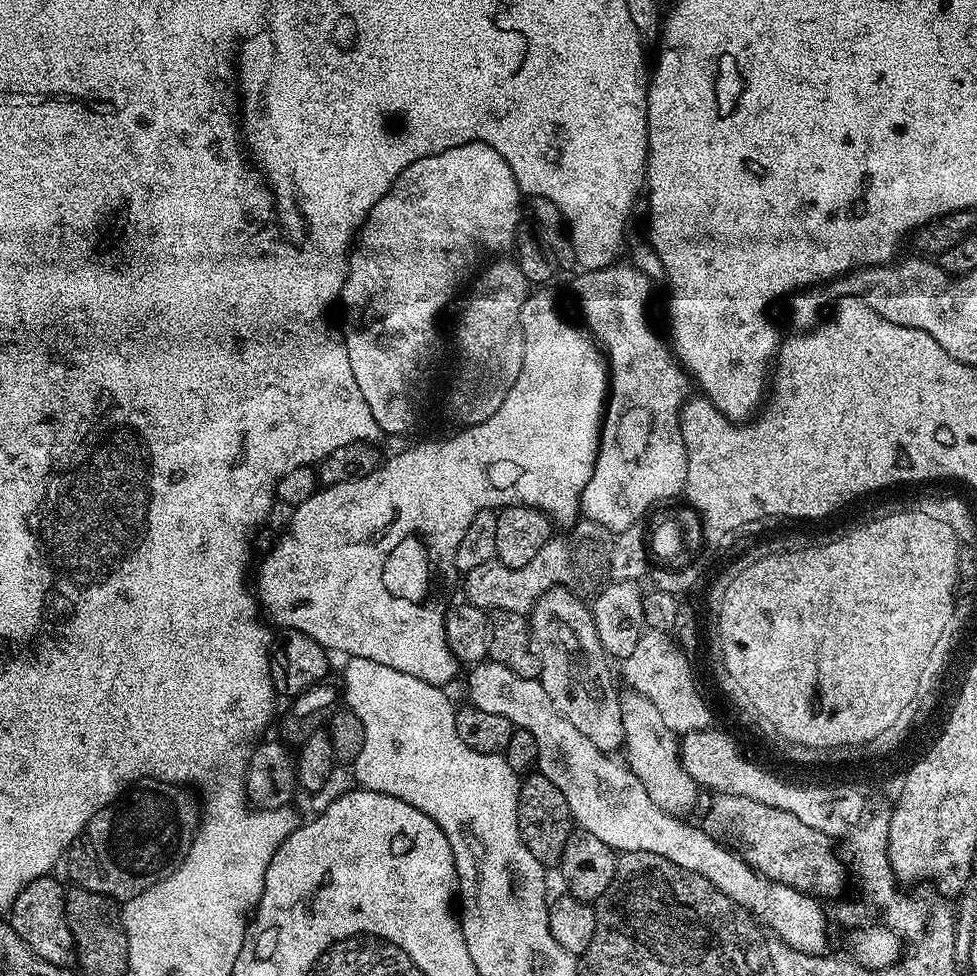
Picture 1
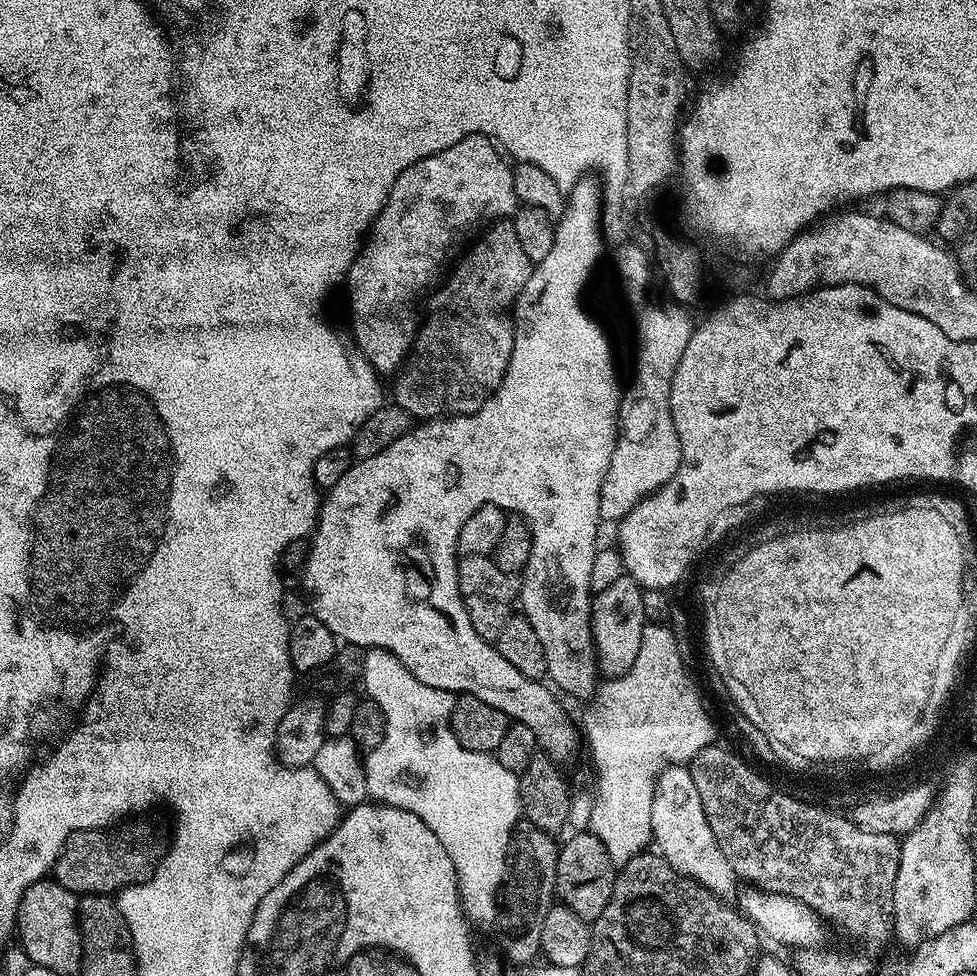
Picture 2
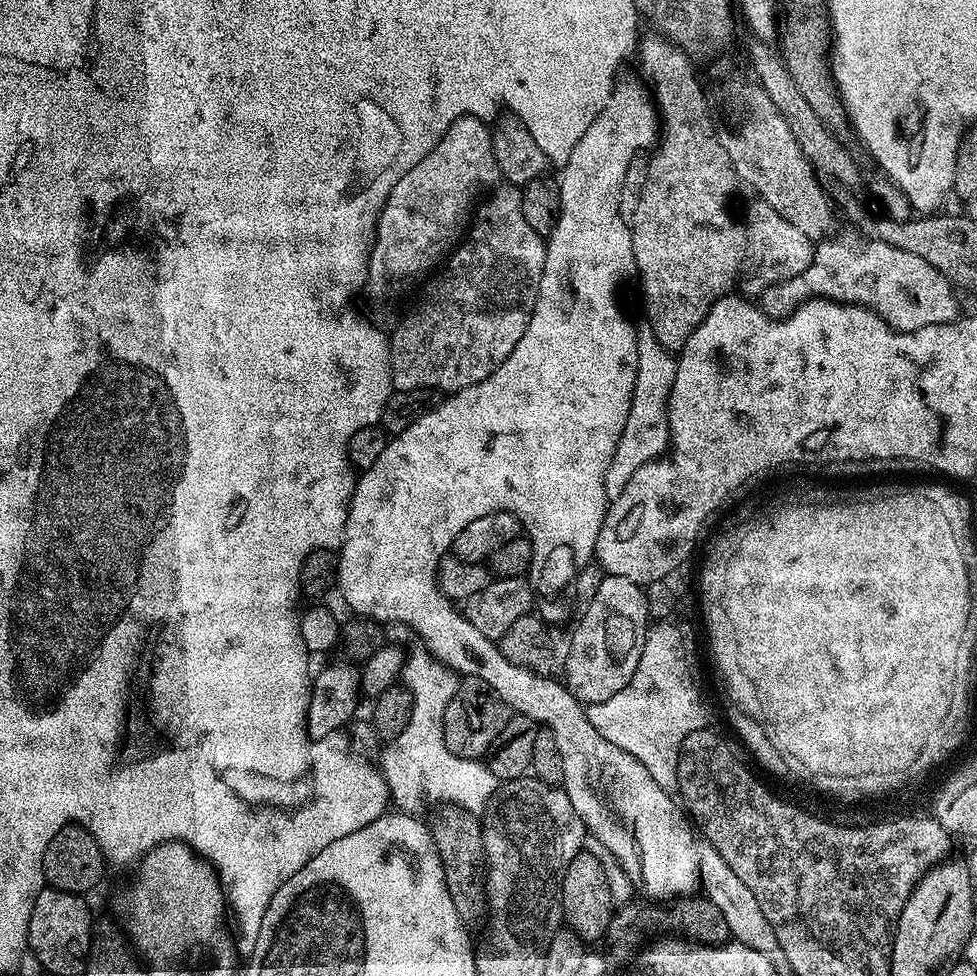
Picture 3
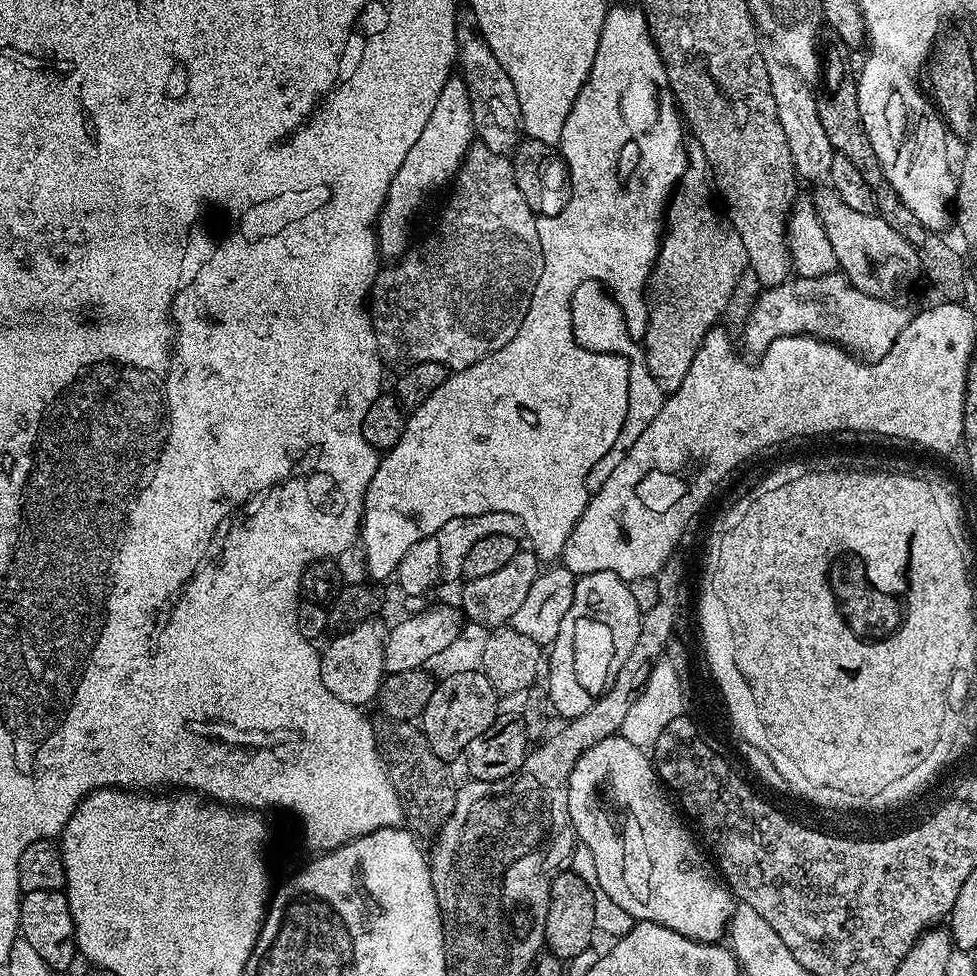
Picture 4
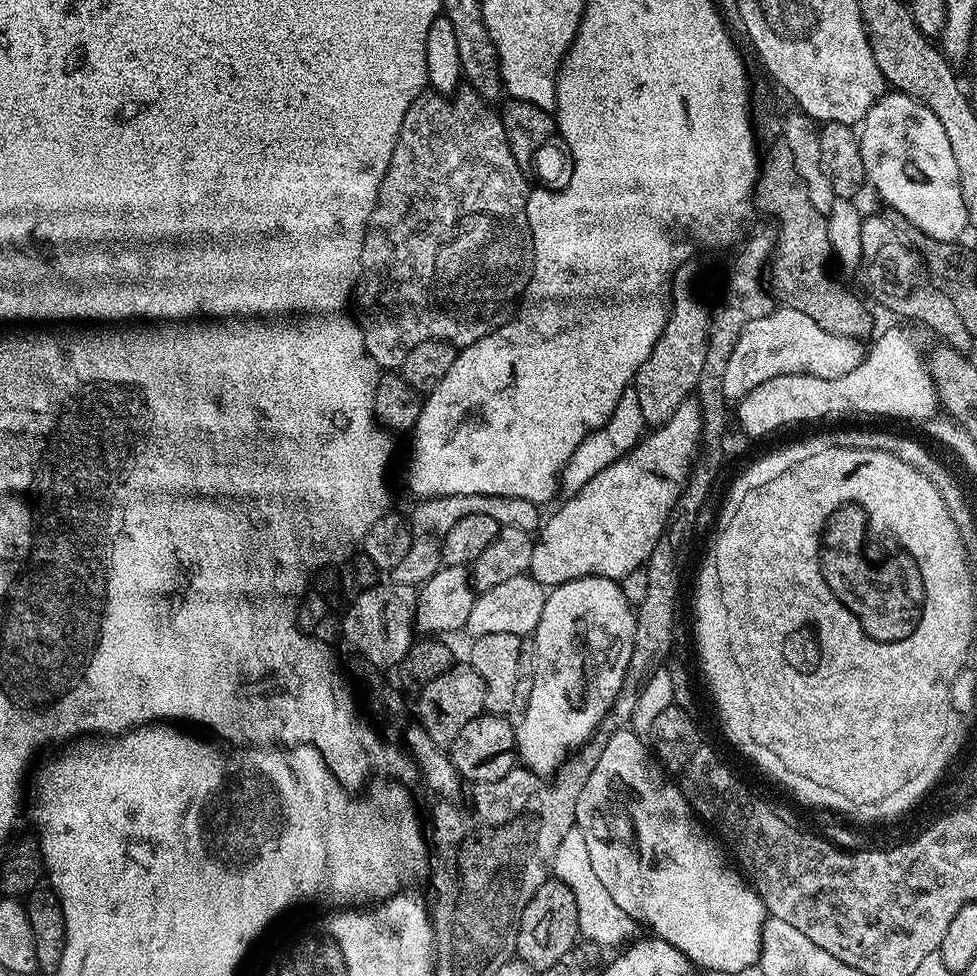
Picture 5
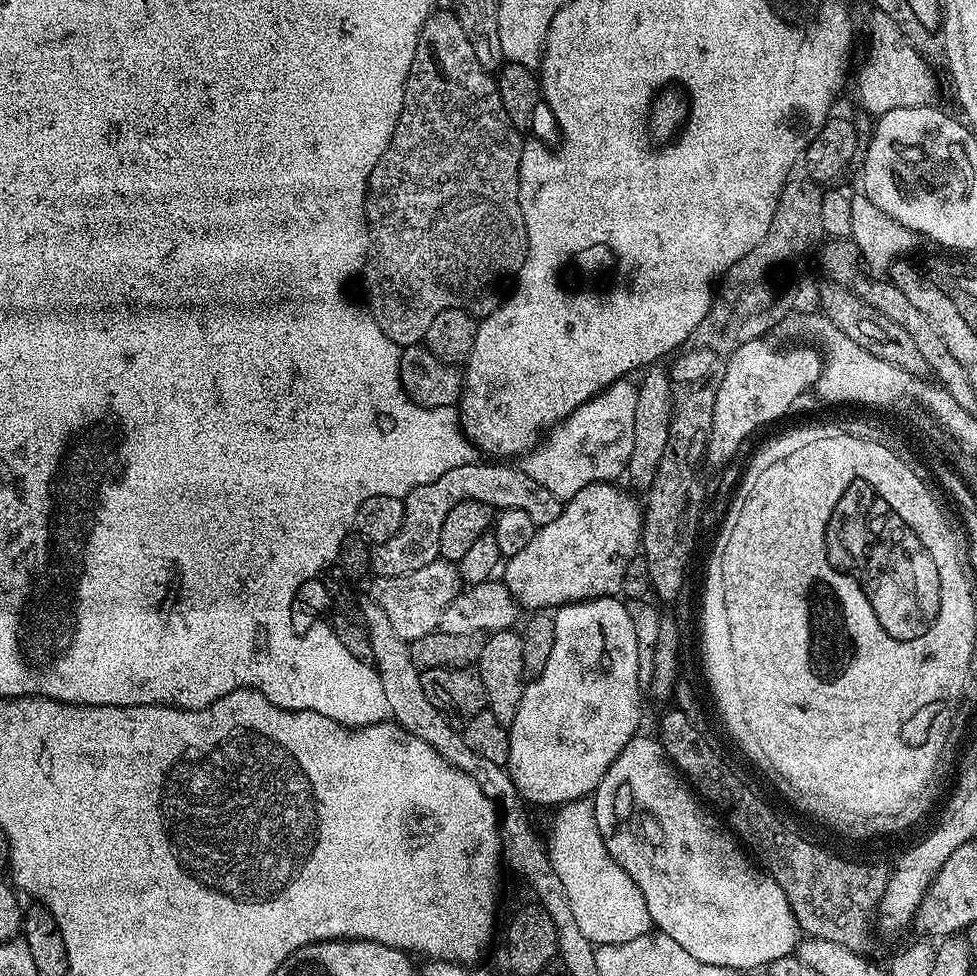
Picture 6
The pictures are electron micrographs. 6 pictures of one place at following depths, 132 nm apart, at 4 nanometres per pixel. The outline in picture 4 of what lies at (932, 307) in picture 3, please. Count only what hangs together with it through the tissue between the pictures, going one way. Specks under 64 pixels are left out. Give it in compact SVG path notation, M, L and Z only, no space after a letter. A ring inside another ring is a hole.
M839 270L818 278L789 278L778 286L764 288L761 293L744 324L744 344L753 354L766 351L770 342L783 336L811 334L839 344L861 361L880 360L913 317L895 299L862 294Z

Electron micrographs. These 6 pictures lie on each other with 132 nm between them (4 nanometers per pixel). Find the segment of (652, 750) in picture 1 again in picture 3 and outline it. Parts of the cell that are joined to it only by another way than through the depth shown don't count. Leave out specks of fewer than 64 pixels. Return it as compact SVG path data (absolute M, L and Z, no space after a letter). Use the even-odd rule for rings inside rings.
M704 846L699 849L698 859L700 861L699 887L702 892L704 888L703 895L706 899L714 902L718 910L722 910L722 918L726 918L729 937L735 943L750 946L766 956L779 953L778 938L770 922L766 922L762 914L762 906L758 906L753 892L746 887L746 882L742 882L742 878L738 878L738 874L734 874L734 870L726 866L726 858L722 858L722 854L718 854L713 848Z

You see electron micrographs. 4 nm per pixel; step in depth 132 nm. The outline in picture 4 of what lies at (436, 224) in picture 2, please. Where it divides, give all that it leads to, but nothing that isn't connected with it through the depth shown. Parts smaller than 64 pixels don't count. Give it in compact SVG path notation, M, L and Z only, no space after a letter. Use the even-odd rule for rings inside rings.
M445 79L438 89L438 102L434 102L434 111L426 121L426 127L418 137L418 142L406 154L394 182L384 199L379 217L374 225L376 247L379 255L399 258L404 255L408 244L408 223L416 216L416 211L424 204L424 199L431 192L439 190L443 184L451 185L456 178L456 171L464 161L464 155L474 143L476 136L474 116L471 113L471 100L463 79Z

